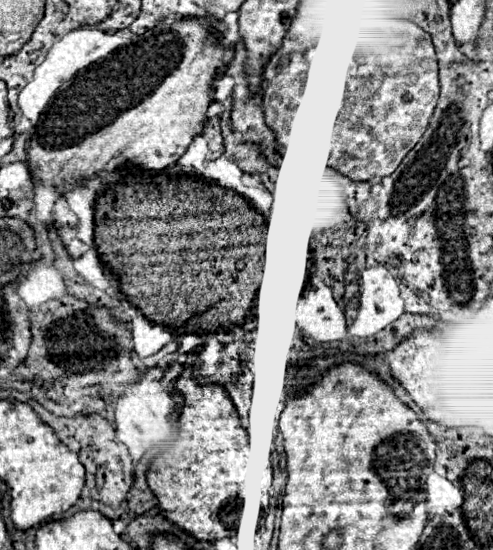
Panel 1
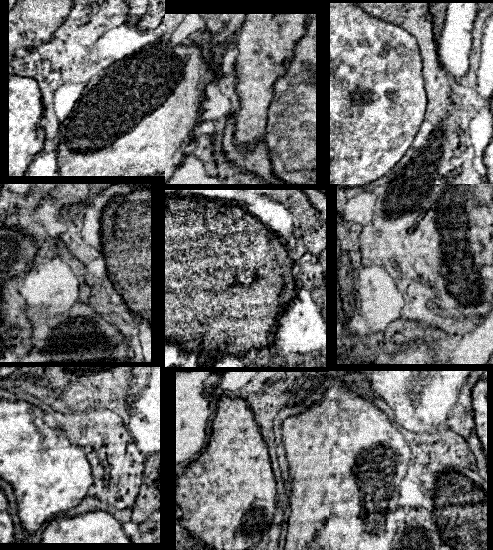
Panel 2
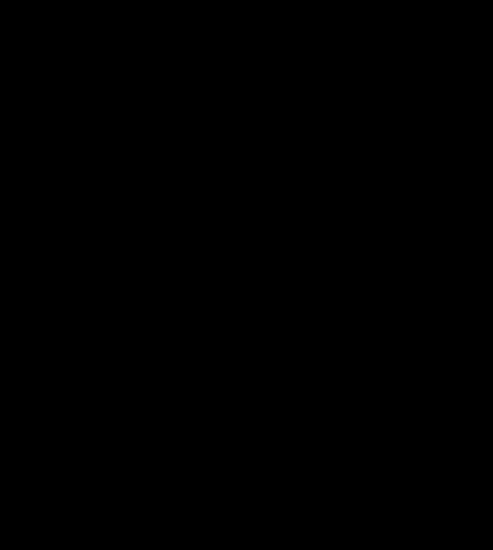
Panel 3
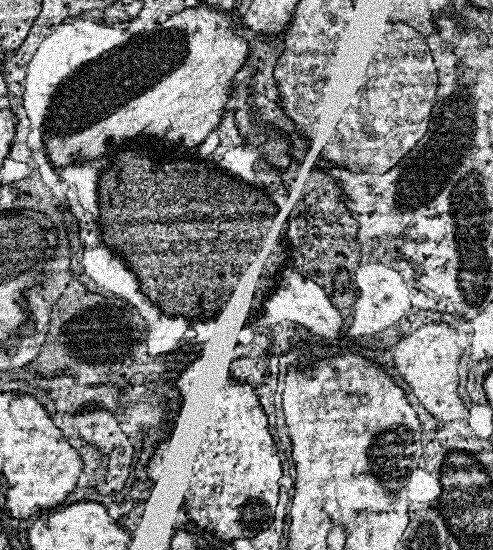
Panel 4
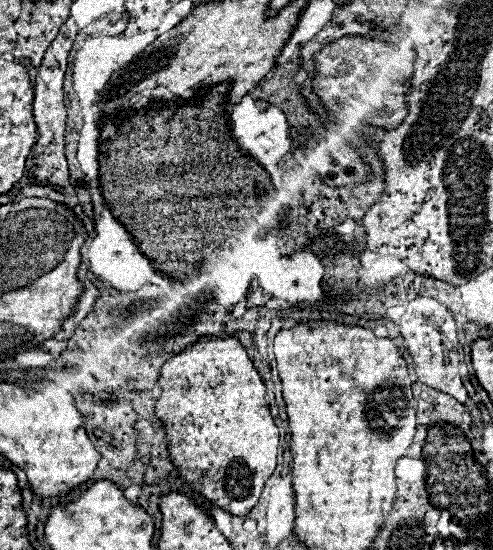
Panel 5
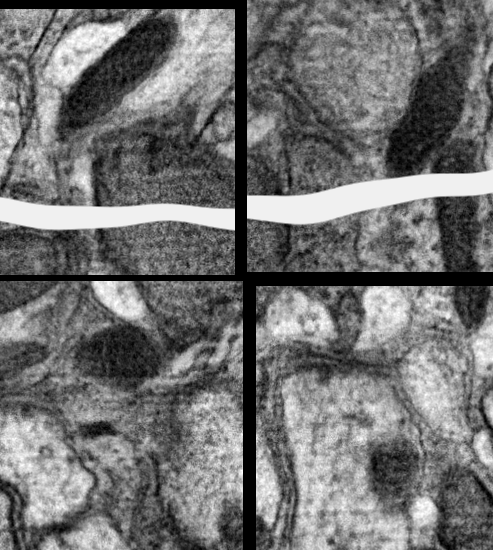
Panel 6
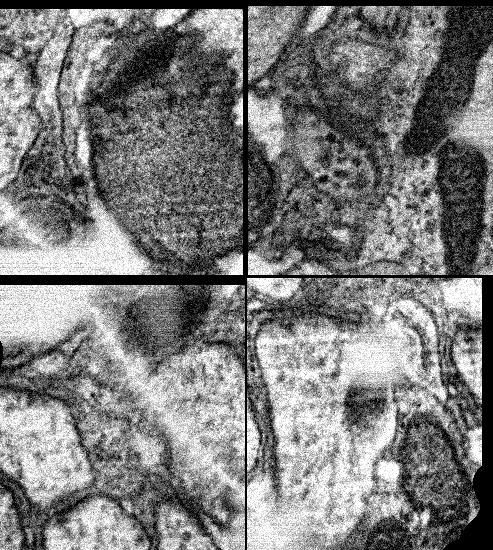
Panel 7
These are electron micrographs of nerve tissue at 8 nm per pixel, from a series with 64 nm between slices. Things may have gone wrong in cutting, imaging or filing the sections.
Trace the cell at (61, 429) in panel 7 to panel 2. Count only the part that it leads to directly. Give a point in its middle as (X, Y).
(49, 476)

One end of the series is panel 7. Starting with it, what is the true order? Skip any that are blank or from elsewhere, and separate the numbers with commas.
7, 5, 6, 4, 1, 2

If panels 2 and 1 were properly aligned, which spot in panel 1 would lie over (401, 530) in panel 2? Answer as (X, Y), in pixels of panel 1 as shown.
(432, 530)

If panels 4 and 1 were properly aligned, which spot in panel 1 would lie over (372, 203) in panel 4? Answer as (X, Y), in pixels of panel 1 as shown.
(378, 203)

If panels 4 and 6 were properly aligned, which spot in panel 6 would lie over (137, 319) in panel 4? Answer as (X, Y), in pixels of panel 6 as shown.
(146, 349)

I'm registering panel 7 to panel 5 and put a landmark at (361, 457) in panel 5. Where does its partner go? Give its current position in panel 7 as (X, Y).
(342, 459)

